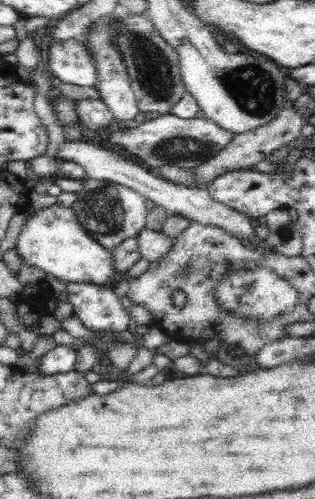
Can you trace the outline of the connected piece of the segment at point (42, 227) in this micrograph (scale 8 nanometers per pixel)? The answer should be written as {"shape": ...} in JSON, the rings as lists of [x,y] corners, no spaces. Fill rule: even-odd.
{"shape":[[[53,204],[37,209],[25,219],[16,242],[17,254],[35,269],[69,283],[87,283],[112,287],[117,284],[113,271],[113,255],[84,229],[73,207]]]}

